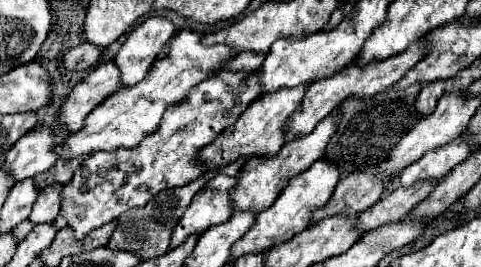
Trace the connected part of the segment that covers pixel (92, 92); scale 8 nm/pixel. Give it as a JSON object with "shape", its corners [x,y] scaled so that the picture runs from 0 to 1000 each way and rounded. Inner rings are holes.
{"shape":[[[235,232],[206,240],[173,307],[164,307],[127,390],[127,479],[139,494],[164,494],[181,427],[210,390],[222,360],[239,352],[252,322],[252,277]]]}

